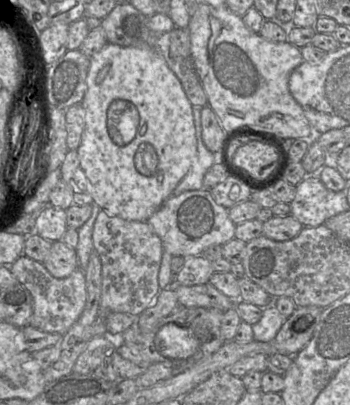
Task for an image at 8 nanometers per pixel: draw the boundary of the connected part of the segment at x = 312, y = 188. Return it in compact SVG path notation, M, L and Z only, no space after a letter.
M308 175L296 186L294 199L289 203L291 215L305 227L325 224L329 191L318 175Z

